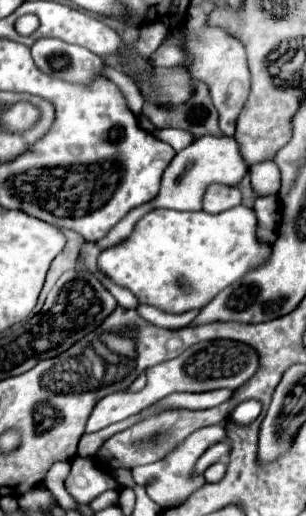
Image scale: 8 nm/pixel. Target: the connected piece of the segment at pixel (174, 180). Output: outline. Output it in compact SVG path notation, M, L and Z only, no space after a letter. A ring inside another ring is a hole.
M161 128L161 130L153 130L153 134L159 140L171 144L177 154L171 160L171 164L167 166L167 170L163 172L159 194L151 202L142 204L128 213L135 214L135 220L140 220L149 210L155 210L155 208L201 210L203 208L203 194L205 194L207 186L211 186L211 184L237 186L241 182L241 178L249 172L249 166L245 164L239 144L233 136L203 136L203 138L193 140L193 134L183 128Z

